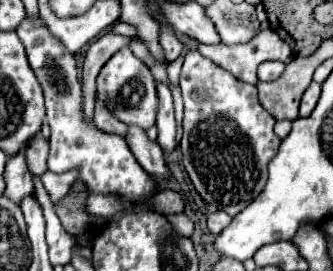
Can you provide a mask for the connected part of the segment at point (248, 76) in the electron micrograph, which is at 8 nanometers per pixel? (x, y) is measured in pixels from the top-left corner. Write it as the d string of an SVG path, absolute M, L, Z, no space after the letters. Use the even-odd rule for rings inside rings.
M260 30L258 36L248 42L248 46L224 46L224 54L220 54L218 46L198 46L196 50L216 62L220 68L228 70L238 80L254 86L258 84L256 70L262 62L290 62L294 58L292 50L288 50L288 44L272 30Z

